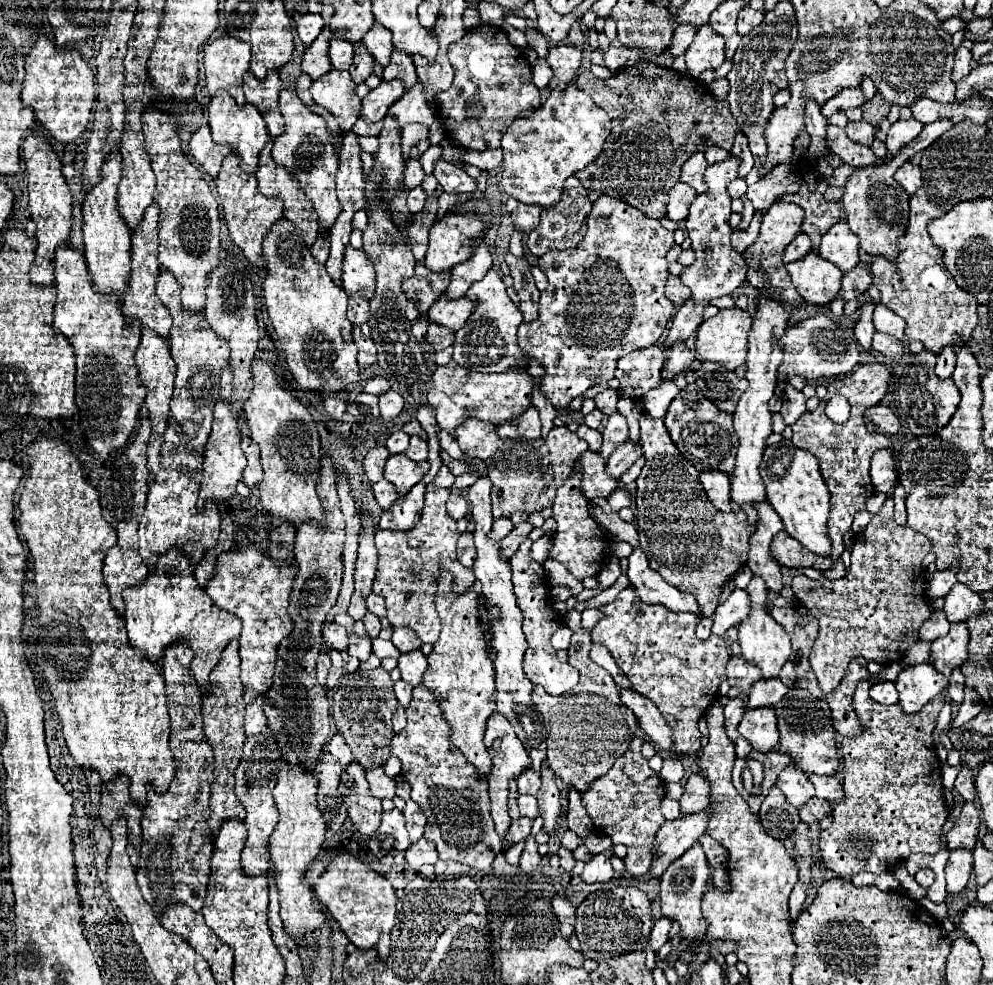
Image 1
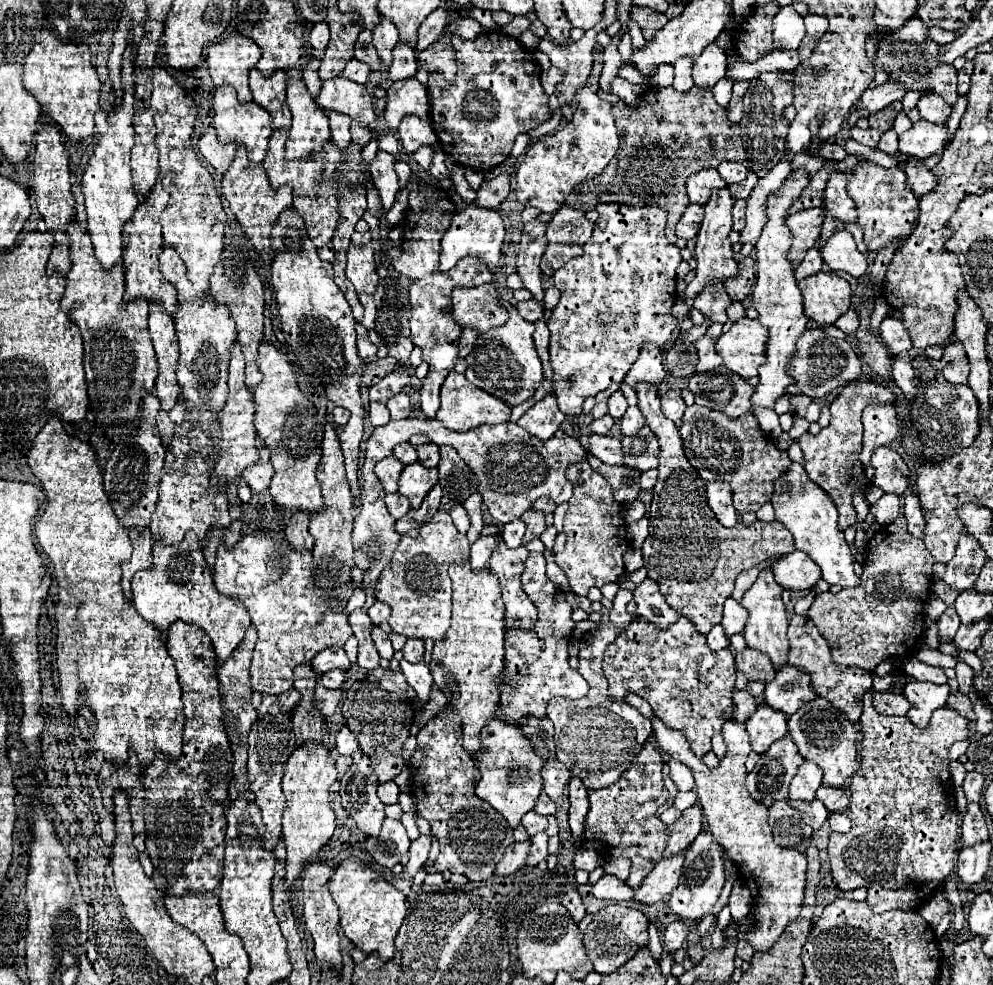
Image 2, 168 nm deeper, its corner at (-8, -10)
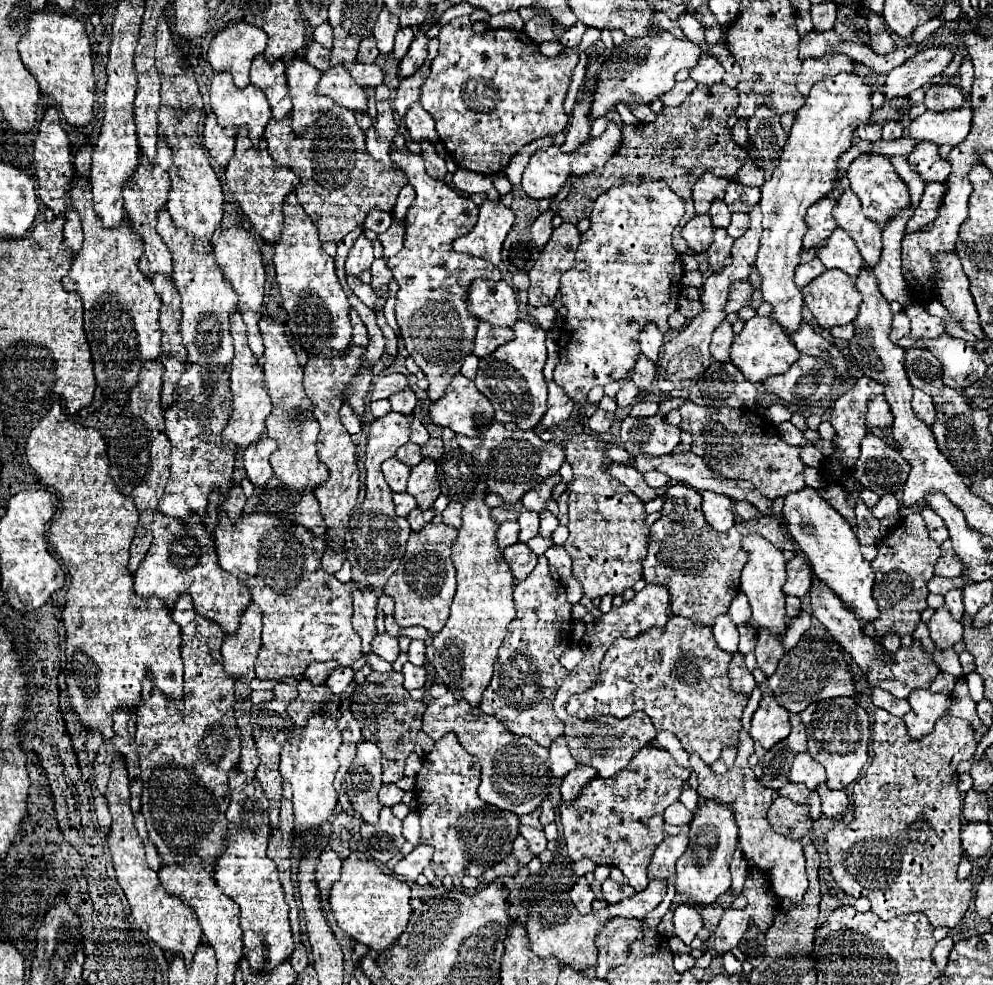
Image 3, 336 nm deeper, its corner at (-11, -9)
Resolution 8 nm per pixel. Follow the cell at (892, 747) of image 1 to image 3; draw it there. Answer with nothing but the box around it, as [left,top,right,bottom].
[827,709,975,927]

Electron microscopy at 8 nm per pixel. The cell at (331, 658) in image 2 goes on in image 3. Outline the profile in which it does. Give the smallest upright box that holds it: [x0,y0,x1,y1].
[303,661,337,685]

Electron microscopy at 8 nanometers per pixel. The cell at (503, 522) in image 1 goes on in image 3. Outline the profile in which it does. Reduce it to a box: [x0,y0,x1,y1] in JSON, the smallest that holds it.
[517,511,539,543]

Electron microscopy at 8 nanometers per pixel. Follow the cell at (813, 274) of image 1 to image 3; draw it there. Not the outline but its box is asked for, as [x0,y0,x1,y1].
[803,269,861,329]

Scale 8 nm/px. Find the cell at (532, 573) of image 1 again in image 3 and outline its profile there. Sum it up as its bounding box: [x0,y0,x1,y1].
[479,555,573,747]

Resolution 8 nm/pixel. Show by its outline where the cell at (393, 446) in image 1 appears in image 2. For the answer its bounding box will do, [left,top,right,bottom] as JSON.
[394,442,418,464]

